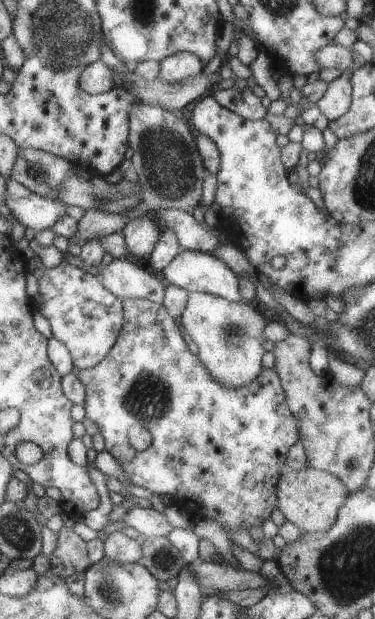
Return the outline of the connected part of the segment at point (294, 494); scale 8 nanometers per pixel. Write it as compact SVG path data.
M312 467L300 471L286 468L278 480L277 508L303 532L328 531L336 523L338 510L348 499L349 492L342 480L331 473Z

